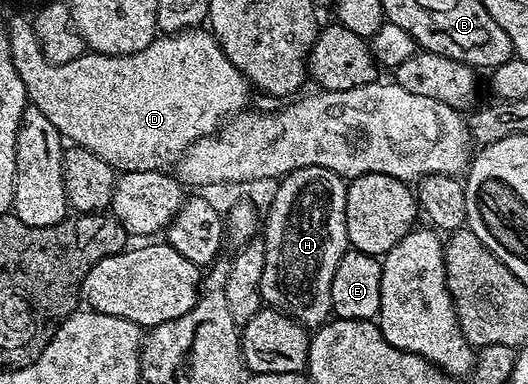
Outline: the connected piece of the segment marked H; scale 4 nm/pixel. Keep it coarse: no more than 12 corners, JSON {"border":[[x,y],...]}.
{"border":[[300,168],[266,210],[259,292],[317,328],[346,254],[347,179]]}

